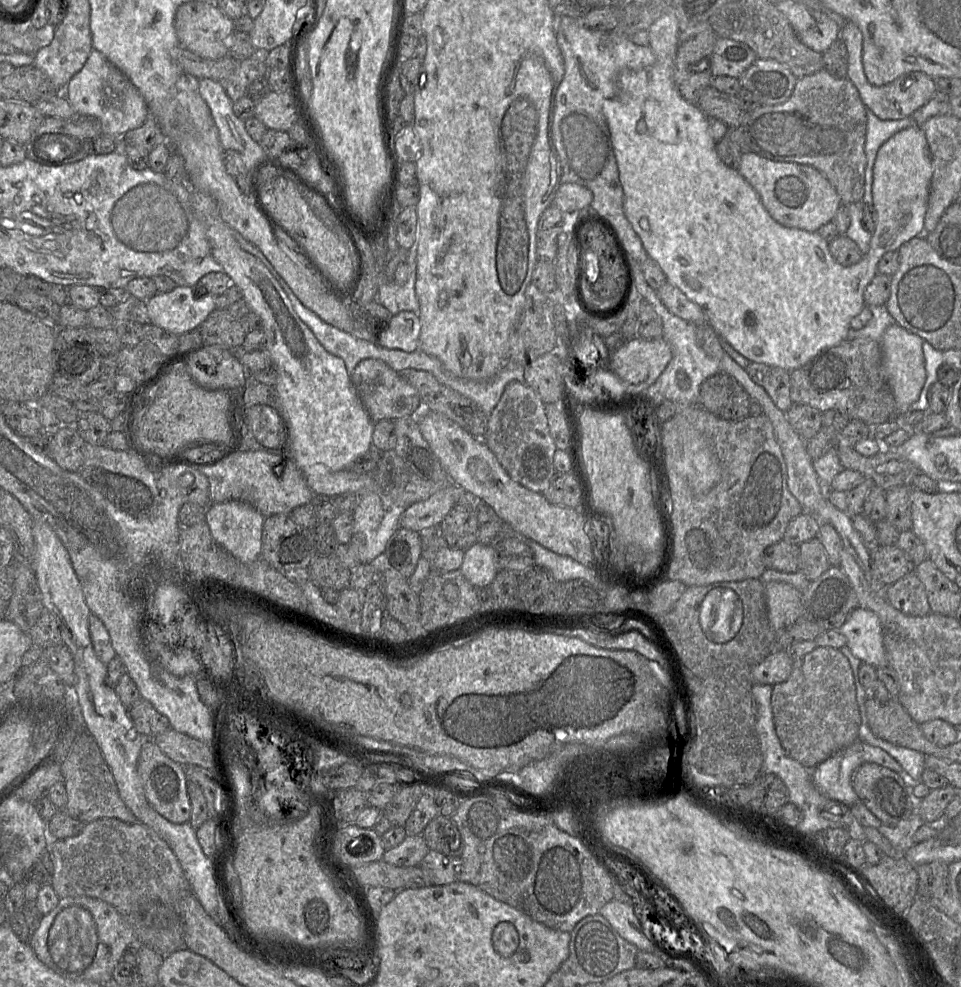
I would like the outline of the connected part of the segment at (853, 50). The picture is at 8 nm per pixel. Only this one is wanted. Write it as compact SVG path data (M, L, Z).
M847 21L840 29L840 39L845 43L848 53L849 79L859 92L863 104L881 120L899 120L912 117L913 113L926 104L936 92L936 82L923 72L910 72L883 85L872 85L865 73L862 62L862 32L856 24Z

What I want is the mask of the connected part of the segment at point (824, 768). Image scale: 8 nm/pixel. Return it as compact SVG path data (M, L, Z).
M856 740L813 768L811 770L812 783L825 797L852 807L860 802L852 786L853 774L864 763L878 764L899 774L903 779L908 779L908 775L893 757L878 747Z

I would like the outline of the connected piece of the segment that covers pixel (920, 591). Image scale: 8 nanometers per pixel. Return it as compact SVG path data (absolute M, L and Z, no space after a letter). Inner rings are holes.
M914 570L888 586L885 598L895 609L908 616L923 617L931 613L925 587Z

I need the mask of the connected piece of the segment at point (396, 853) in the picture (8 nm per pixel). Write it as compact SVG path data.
M407 835L397 847L385 851L382 860L398 867L420 866L430 851L423 835Z

